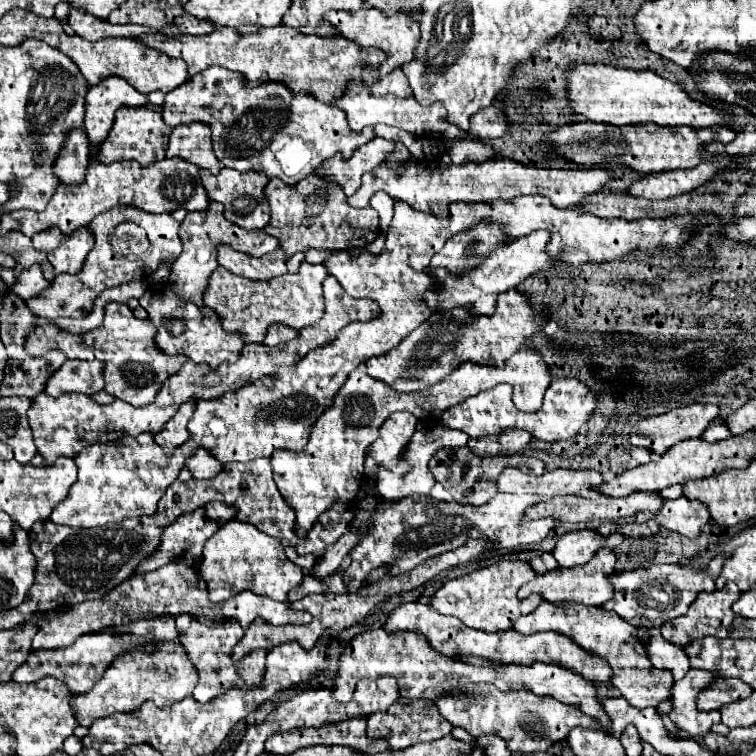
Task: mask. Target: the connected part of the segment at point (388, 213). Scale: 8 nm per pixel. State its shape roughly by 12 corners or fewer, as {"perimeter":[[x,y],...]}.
{"perimeter":[[378,191],[370,206],[379,215],[379,229],[387,232],[394,215],[394,203],[385,192]]}

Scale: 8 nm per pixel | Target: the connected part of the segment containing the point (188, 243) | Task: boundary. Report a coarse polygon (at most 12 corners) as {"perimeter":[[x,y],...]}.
{"perimeter":[[223,204],[193,211],[181,223],[183,253],[169,287],[203,305],[215,271],[215,247],[247,247],[251,233],[223,217]]}

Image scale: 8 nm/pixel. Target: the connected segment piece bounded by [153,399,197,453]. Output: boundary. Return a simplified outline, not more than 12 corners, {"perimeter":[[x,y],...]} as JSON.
{"perimeter":[[197,399],[183,403],[153,433],[155,443],[167,453],[179,449],[187,439],[189,423]]}

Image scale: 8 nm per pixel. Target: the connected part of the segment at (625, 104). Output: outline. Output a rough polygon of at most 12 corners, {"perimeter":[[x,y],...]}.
{"perimeter":[[573,65],[589,121],[713,127],[733,119],[651,71]]}

